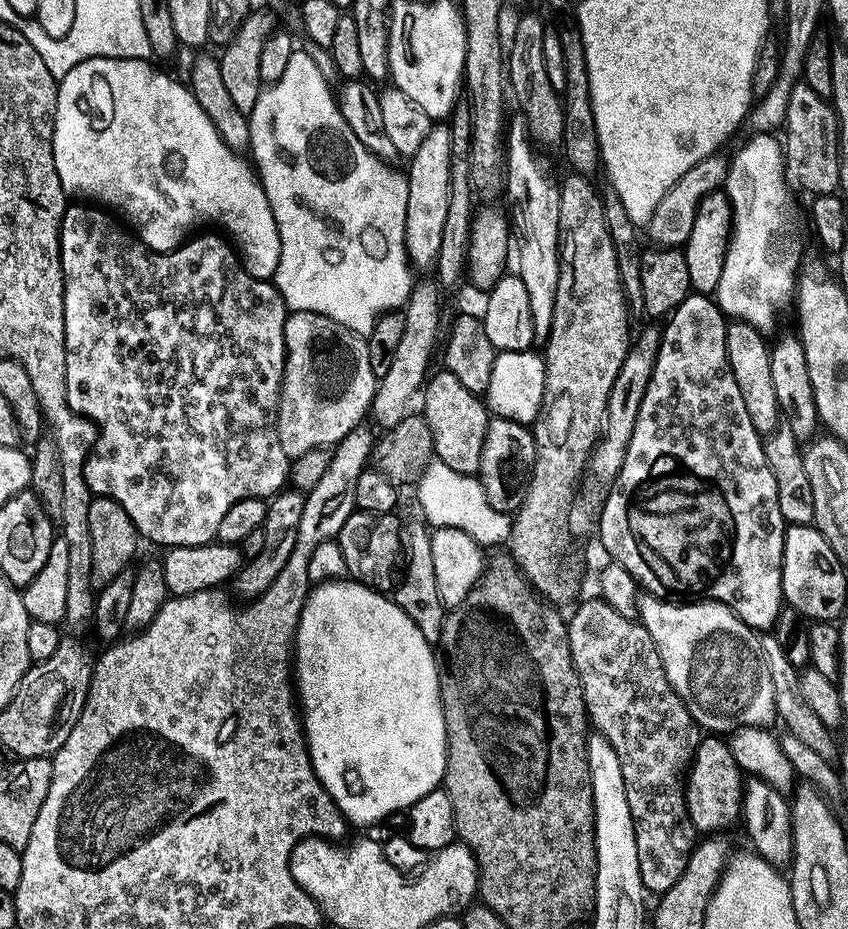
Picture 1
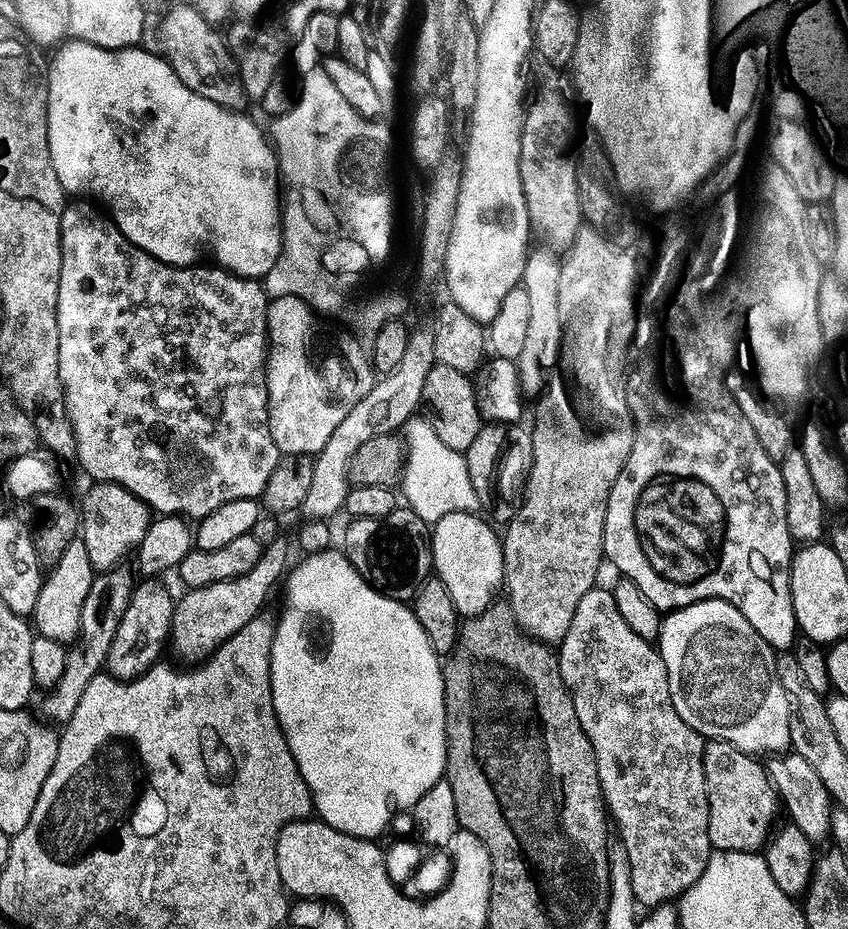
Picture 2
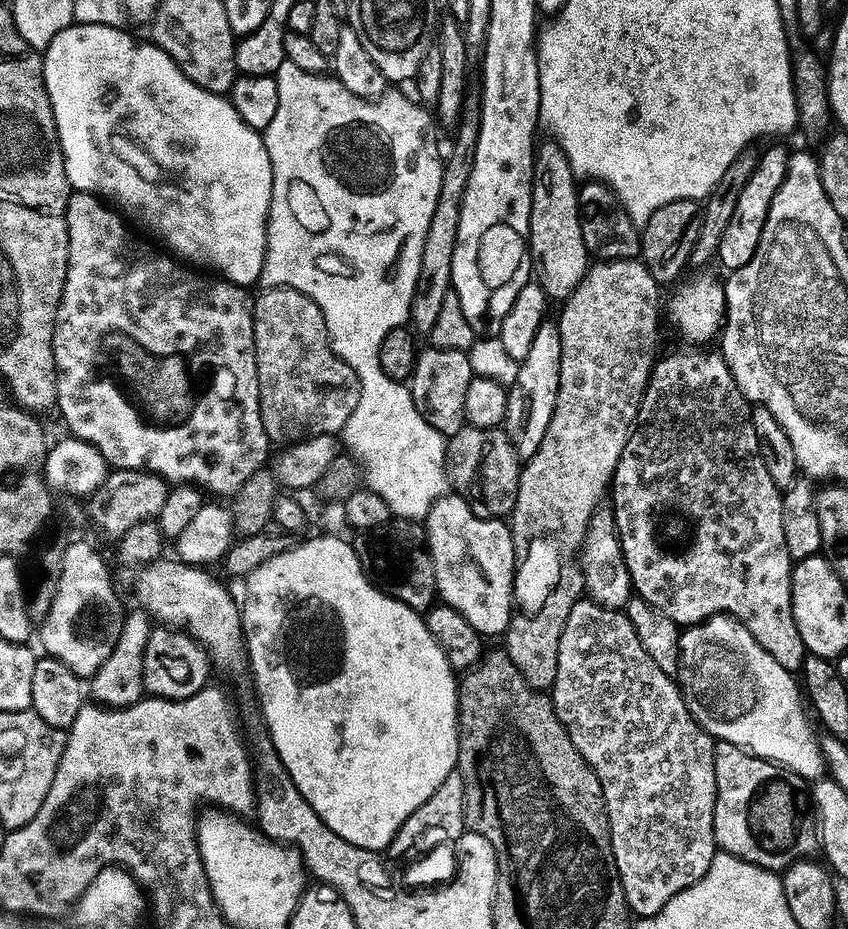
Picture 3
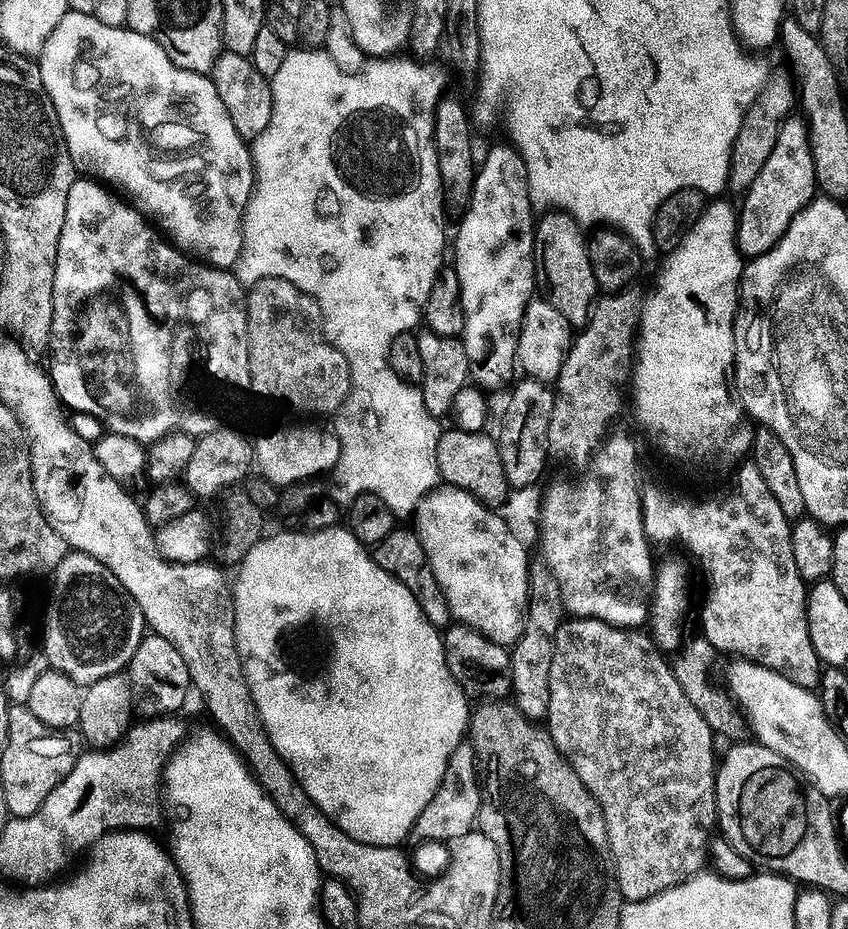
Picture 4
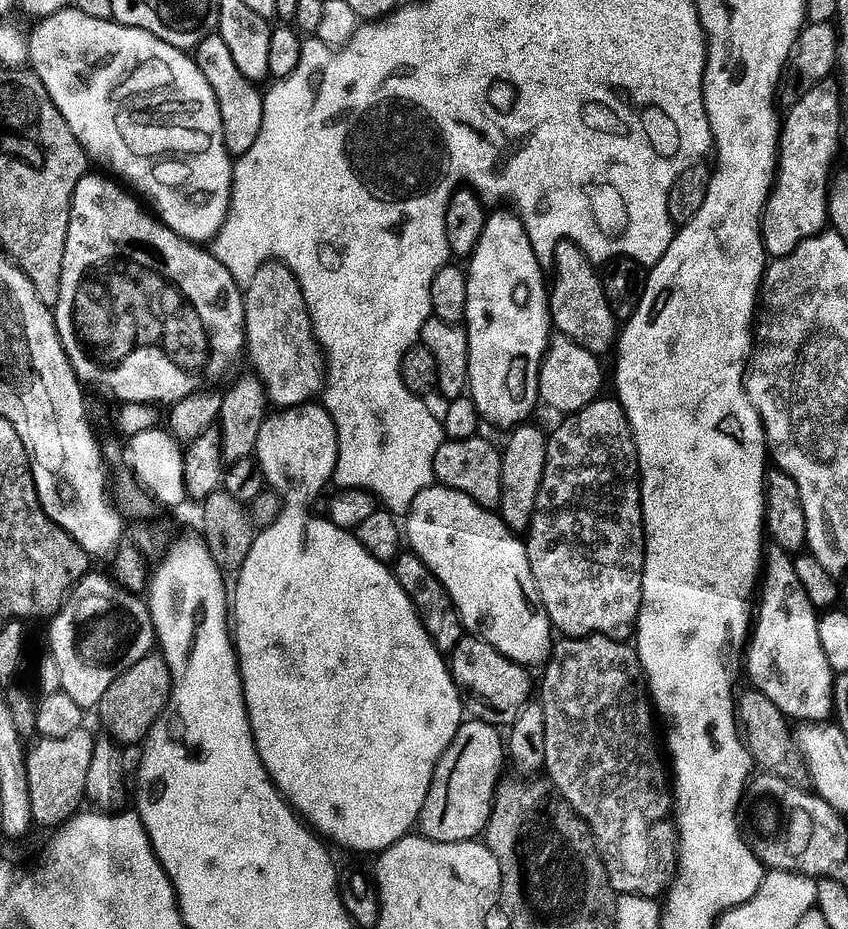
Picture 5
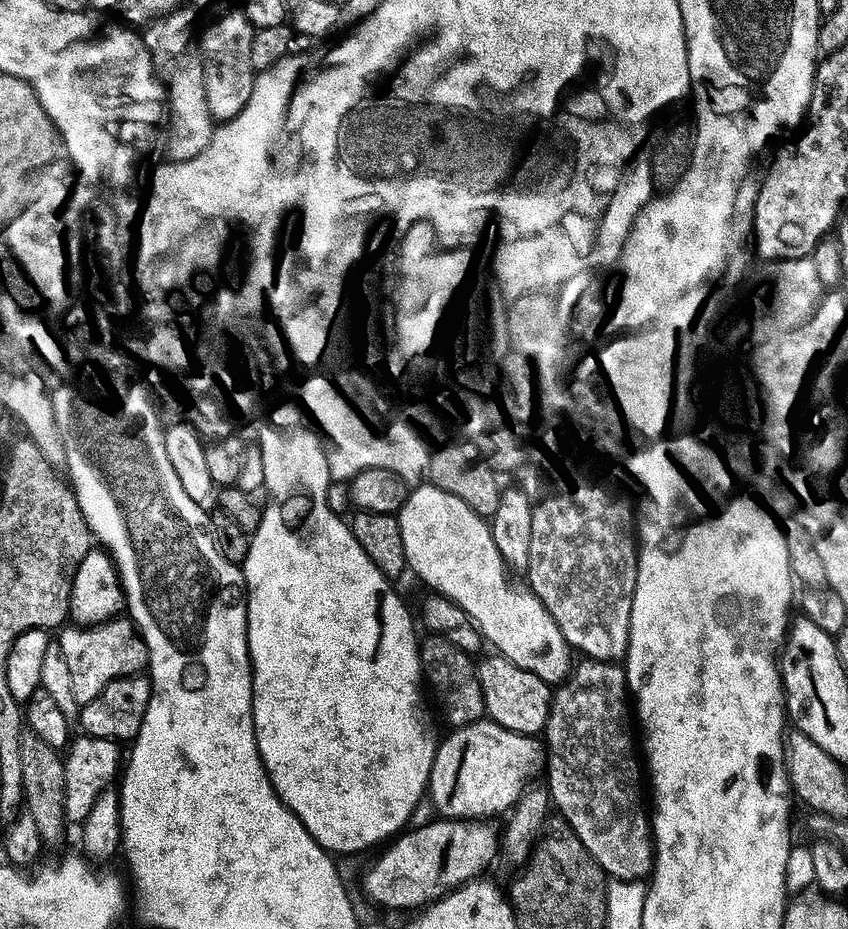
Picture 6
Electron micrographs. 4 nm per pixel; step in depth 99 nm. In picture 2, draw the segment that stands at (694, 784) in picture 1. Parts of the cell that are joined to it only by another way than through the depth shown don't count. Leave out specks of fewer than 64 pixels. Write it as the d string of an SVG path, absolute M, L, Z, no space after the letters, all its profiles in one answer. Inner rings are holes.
M713 740L705 747L706 790L710 798L710 842L716 852L759 853L767 845L777 823L776 815L782 812L779 793L776 792L765 765L757 757L738 750L721 740Z

